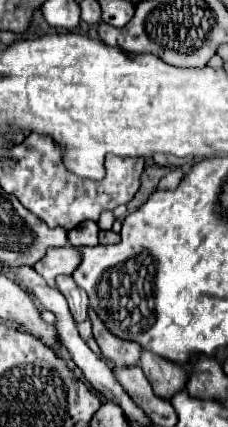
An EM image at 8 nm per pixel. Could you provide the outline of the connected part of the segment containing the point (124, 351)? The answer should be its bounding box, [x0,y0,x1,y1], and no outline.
[88,307,140,367]

